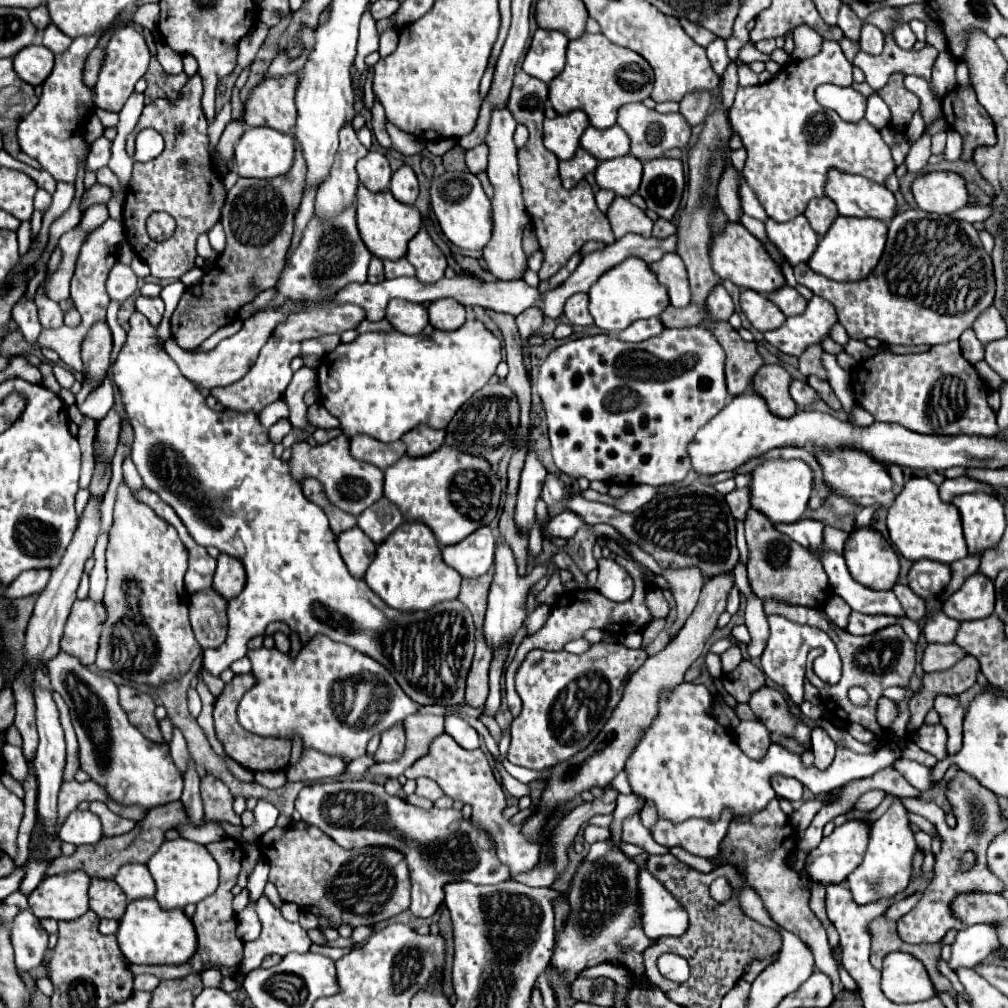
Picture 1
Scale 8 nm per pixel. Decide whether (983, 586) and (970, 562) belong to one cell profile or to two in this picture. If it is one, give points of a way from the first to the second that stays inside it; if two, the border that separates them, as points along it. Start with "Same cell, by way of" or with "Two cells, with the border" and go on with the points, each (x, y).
Two cells, with the border (943, 601), (956, 590), (959, 590), (966, 581), (966, 578), (973, 576), (979, 571)

